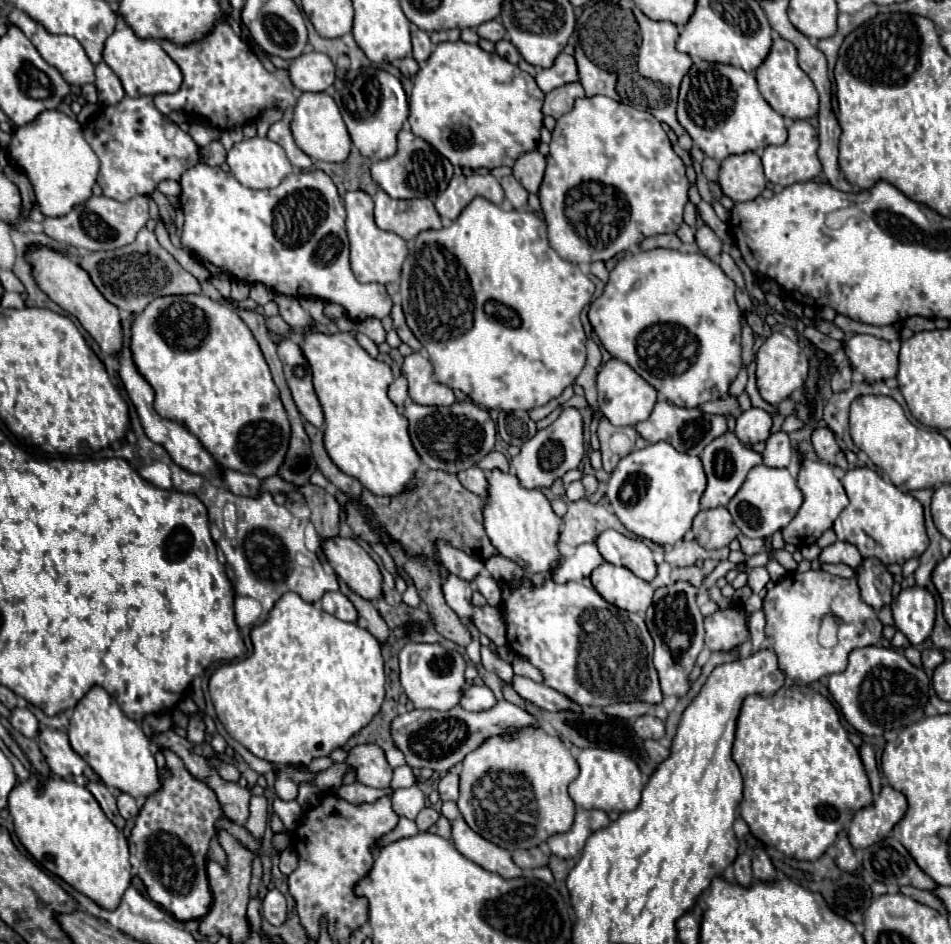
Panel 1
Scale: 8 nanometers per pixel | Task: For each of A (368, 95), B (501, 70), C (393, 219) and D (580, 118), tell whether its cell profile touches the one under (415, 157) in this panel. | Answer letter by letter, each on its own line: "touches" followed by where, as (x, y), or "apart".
A: touches (396, 149)
B: touches (426, 141)
C: touches (405, 198)
D: apart

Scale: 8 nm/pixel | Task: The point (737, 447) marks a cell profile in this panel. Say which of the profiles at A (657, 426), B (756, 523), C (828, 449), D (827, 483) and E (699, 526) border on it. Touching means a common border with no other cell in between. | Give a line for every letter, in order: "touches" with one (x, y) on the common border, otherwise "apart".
A: touches (711, 440)
B: touches (742, 483)
C: apart
D: apart
E: touches (713, 507)

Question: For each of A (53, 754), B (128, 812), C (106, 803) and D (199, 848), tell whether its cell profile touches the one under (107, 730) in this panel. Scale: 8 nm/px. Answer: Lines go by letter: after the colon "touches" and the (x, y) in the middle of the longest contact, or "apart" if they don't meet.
A: touches (76, 751)
B: touches (129, 795)
C: touches (106, 785)
D: touches (154, 791)

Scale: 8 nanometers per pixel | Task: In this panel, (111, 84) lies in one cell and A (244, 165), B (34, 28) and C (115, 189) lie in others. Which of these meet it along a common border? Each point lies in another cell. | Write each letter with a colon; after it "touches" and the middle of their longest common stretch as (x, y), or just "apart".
A: apart
B: touches (94, 73)
C: touches (114, 103)

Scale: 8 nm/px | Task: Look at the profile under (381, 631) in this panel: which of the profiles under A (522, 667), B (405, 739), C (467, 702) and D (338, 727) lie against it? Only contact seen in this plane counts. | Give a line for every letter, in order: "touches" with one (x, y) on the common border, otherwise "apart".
A: apart
B: apart
C: apart
D: touches (368, 631)

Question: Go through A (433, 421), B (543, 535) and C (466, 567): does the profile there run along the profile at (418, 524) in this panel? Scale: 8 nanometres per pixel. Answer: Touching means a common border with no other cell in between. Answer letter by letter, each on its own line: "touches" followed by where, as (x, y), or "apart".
A: touches (440, 469)
B: touches (485, 530)
C: touches (456, 547)

